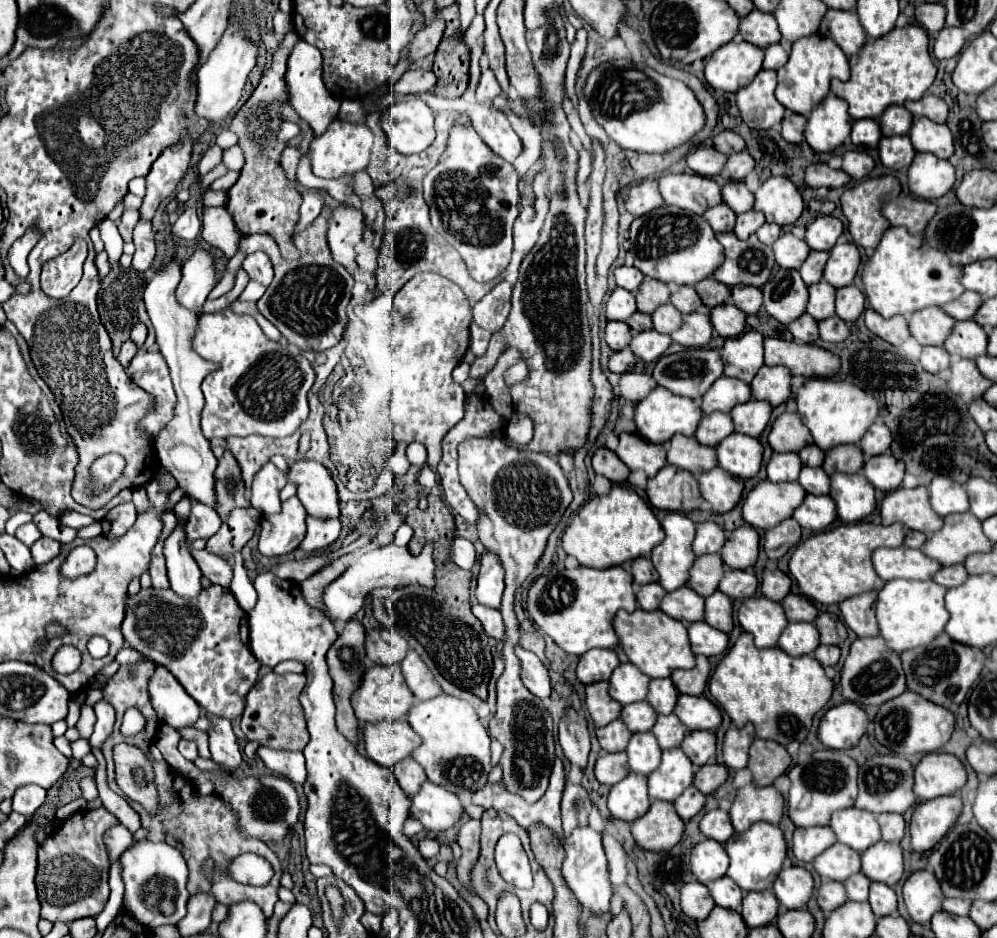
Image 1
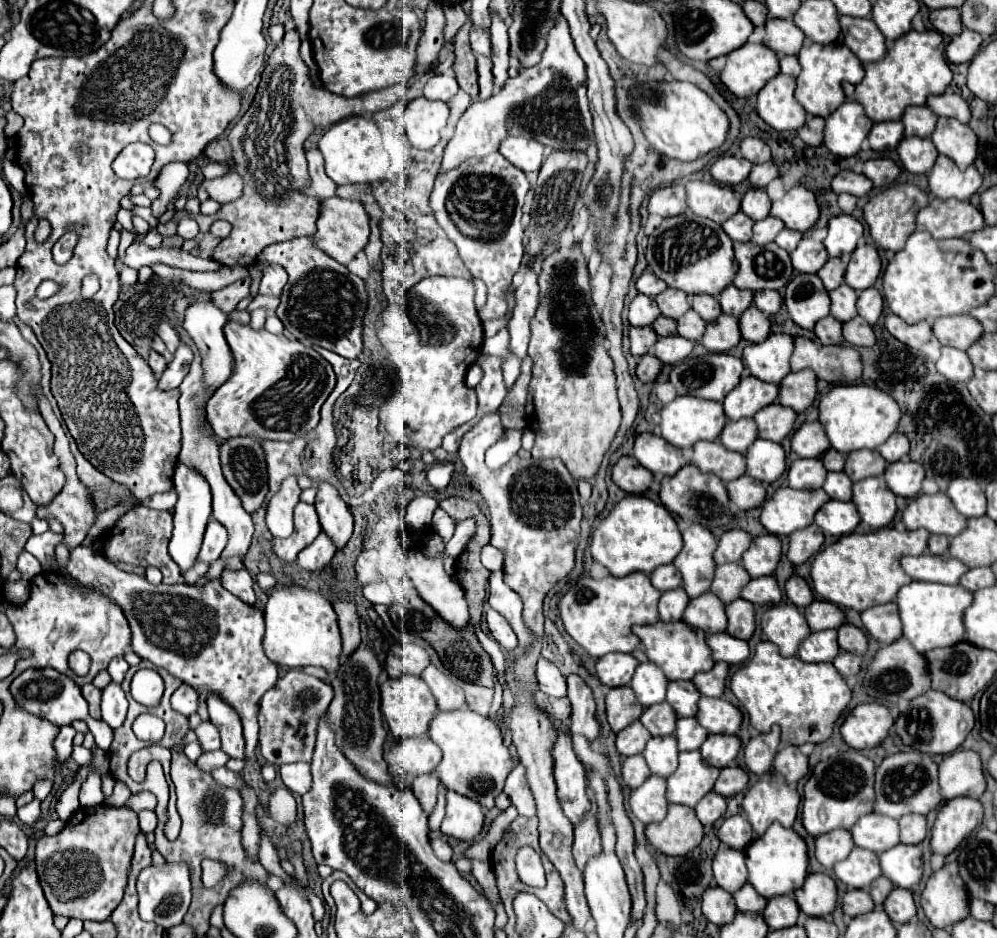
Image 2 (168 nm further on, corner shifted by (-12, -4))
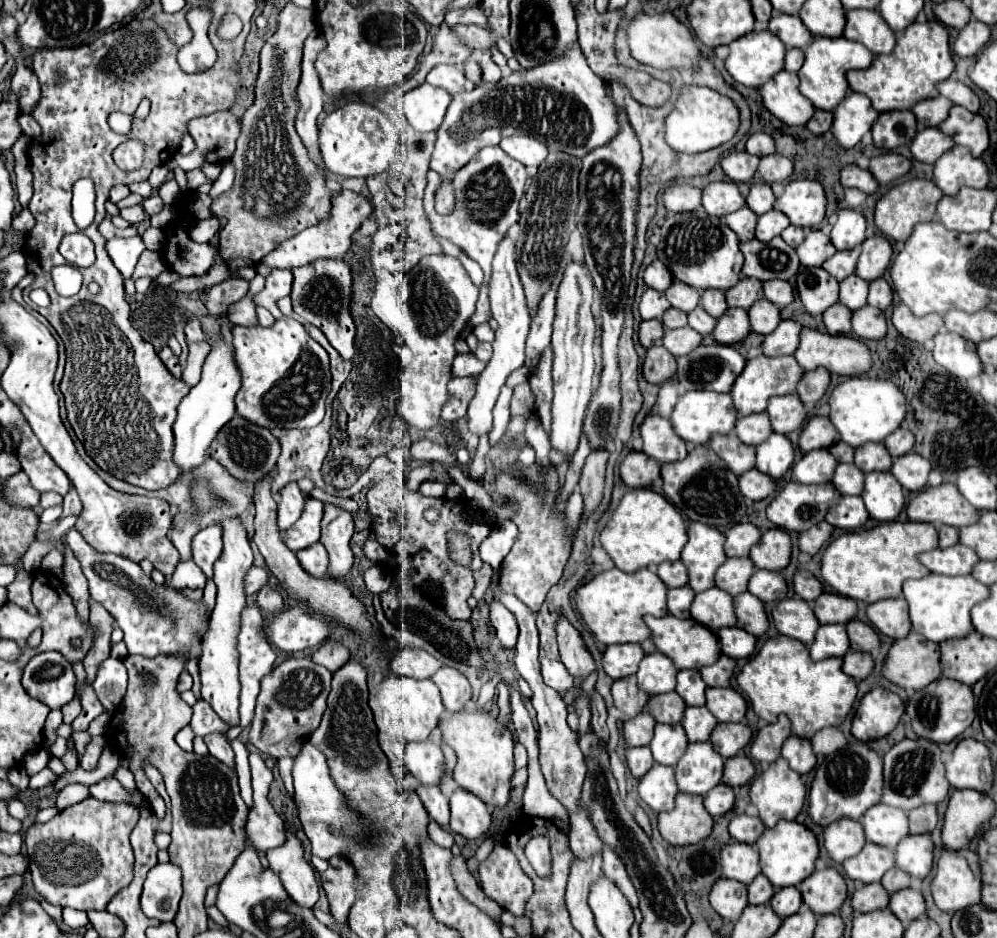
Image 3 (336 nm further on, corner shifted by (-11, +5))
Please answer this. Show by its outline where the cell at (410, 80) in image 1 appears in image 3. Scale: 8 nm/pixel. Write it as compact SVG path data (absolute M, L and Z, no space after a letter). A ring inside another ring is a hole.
M437 65L429 71L427 83L435 85L435 87L441 87L441 89L445 89L453 95L463 87L465 75L457 65Z

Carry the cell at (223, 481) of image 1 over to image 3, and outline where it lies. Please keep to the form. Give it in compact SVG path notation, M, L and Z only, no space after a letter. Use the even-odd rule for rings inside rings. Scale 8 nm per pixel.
M235 415L225 427L221 427L217 439L211 445L211 457L219 461L235 479L247 481L251 485L263 481L267 475L273 473L279 453L281 453L279 441L271 435L269 429L259 427L239 415Z

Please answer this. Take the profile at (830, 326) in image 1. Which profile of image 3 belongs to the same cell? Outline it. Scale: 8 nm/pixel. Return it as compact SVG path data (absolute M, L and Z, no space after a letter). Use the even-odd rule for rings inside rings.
M871 305L853 311L851 323L853 323L853 333L861 339L883 339L887 333L883 311Z

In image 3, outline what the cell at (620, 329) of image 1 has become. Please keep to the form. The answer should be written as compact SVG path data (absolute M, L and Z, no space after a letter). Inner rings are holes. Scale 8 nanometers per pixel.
M651 319L651 321L643 321L639 325L639 343L649 349L655 341L659 341L663 337L663 325L661 321L657 319Z

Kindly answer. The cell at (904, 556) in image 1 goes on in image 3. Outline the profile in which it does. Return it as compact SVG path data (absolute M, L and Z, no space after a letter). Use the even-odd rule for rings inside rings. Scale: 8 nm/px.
M961 543L947 549L933 549L917 555L917 559L931 571L939 575L969 575L973 565L979 561L977 553Z

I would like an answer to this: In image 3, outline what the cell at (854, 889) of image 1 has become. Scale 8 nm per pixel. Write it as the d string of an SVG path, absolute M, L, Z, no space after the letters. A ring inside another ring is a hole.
M893 867L893 869L889 869L889 871L883 875L881 885L883 885L889 893L899 891L899 889L905 889L905 887L909 887L909 875Z

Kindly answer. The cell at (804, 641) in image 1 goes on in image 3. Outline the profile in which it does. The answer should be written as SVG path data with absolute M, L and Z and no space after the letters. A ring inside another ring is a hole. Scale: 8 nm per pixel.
M821 625L815 633L815 641L809 647L811 659L821 661L827 657L843 657L849 651L849 639L845 625Z

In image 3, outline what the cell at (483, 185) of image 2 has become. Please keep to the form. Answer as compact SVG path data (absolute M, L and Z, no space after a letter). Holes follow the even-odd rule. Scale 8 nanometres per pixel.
M485 147L469 161L465 167L461 167L453 175L453 189L455 189L455 213L449 215L439 215L435 211L435 191L441 187L441 175L435 171L429 171L427 175L427 187L425 187L425 213L429 215L429 221L433 225L433 231L455 243L461 251L465 251L473 261L477 261L485 273L485 281L479 291L477 299L477 309L471 317L471 325L481 325L491 319L491 309L489 309L489 277L491 277L491 261L497 253L499 241L507 235L509 227L519 221L519 201L523 197L523 187L527 181L527 171L525 167L511 159L507 153L503 153L501 147Z

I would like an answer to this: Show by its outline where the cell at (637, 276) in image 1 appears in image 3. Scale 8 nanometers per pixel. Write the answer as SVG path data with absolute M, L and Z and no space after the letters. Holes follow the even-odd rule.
M653 261L653 263L645 269L643 279L645 279L645 283L647 283L651 289L661 291L661 293L663 293L663 291L671 285L671 281L673 281L669 269L667 269L661 261Z

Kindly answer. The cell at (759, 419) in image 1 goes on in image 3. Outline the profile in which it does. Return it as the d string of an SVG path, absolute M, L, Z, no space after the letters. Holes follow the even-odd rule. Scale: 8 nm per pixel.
M783 395L783 397L771 397L767 405L767 413L771 419L771 427L775 433L787 435L801 427L805 421L805 409L797 395Z

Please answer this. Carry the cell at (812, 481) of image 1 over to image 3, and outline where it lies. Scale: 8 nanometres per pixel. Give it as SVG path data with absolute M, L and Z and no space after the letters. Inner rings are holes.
M839 463L833 475L833 485L841 495L861 495L863 473L853 463Z

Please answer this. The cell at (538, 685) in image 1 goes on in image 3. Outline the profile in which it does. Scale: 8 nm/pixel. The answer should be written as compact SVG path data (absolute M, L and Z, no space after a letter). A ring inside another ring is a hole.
M541 657L541 673L543 673L543 679L549 687L553 687L555 691L569 691L575 683L573 683L573 677L567 673L565 665L561 661L553 661L549 657Z

